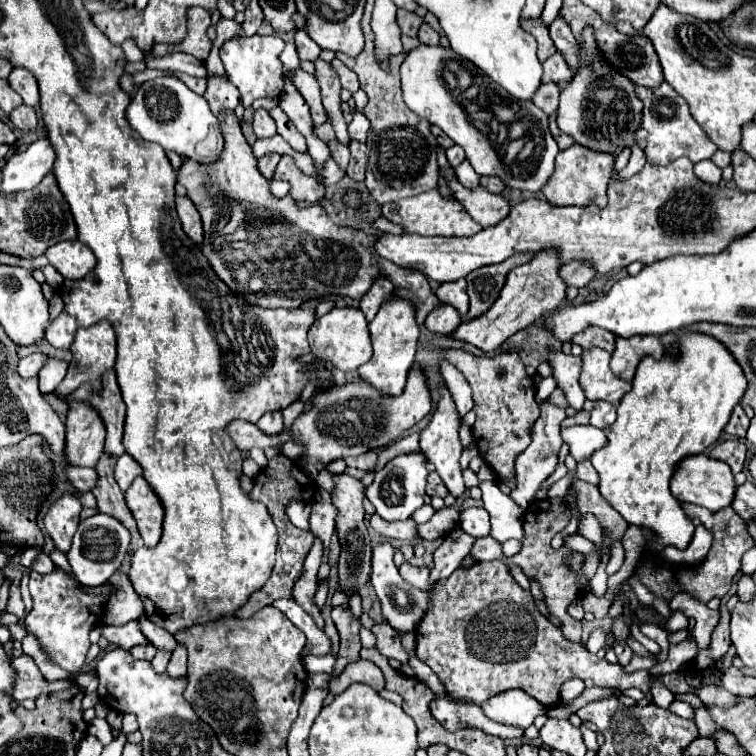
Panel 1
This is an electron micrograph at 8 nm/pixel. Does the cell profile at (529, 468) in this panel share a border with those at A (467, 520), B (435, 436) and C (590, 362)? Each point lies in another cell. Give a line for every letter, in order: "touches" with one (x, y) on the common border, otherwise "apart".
A: apart
B: apart
C: apart

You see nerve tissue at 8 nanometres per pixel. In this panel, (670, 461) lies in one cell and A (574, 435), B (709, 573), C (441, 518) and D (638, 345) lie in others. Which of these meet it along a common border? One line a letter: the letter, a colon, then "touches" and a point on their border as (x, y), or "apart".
A: touches (602, 446)
B: touches (687, 514)
C: apart
D: touches (643, 358)

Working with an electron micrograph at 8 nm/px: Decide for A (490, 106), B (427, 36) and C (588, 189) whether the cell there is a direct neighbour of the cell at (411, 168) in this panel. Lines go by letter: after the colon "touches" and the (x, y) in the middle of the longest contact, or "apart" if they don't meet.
A: touches (412, 110)
B: apart
C: apart

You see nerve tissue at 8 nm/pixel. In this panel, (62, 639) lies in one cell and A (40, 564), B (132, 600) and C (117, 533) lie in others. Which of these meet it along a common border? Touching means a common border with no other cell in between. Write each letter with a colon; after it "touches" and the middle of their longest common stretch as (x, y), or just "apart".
A: touches (42, 572)
B: touches (104, 608)
C: touches (79, 581)

